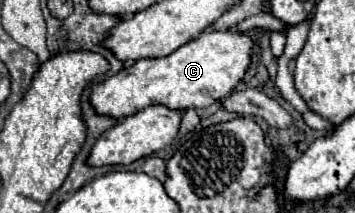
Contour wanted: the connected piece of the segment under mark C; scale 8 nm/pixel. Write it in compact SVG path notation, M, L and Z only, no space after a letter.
M204 30L200 38L194 38L164 58L144 58L126 64L118 74L98 82L90 88L90 104L100 116L122 120L146 106L162 104L170 110L208 108L232 92L232 88L244 78L250 66L252 40L246 34Z

